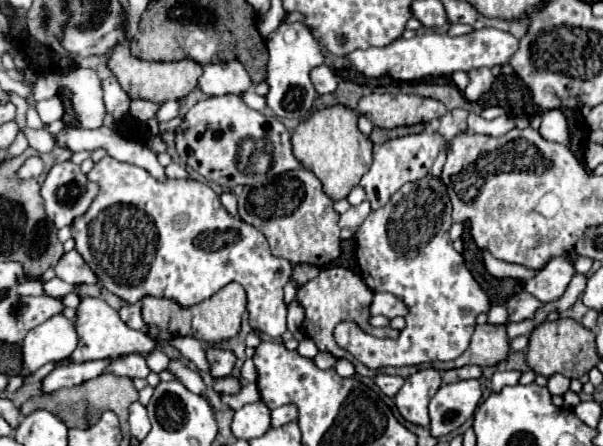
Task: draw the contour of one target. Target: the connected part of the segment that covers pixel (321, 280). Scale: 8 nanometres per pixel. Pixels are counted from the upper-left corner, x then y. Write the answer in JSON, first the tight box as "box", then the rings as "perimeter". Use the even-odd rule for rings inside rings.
{"box":[296,267,400,367],"perimeter":[[[326,267],[326,269],[322,269],[318,273],[318,277],[304,283],[296,293],[296,301],[304,309],[304,321],[302,321],[302,327],[300,327],[304,337],[310,337],[318,345],[320,351],[328,351],[338,359],[344,357],[350,363],[354,363],[354,367],[356,367],[356,359],[348,351],[340,349],[334,343],[332,329],[334,329],[336,323],[356,321],[366,333],[372,333],[372,335],[386,335],[386,337],[398,337],[400,335],[400,331],[396,331],[392,327],[376,329],[376,327],[370,325],[370,301],[372,301],[372,297],[374,297],[374,291],[362,281],[360,275],[352,273],[350,269],[344,269],[344,267]],[[306,311],[308,311],[308,317],[306,317]]]}

